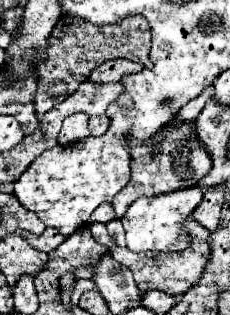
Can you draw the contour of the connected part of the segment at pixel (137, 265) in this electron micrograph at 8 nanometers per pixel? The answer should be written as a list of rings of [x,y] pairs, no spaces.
[[[189,218],[189,220],[185,222],[185,230],[193,236],[193,244],[191,244],[191,248],[187,248],[185,252],[159,252],[158,254],[149,251],[145,253],[134,253],[127,247],[117,246],[114,240],[111,240],[111,236],[107,234],[105,224],[91,224],[89,228],[91,228],[93,238],[95,238],[99,244],[105,244],[111,256],[133,272],[135,282],[137,282],[137,286],[139,286],[143,292],[147,292],[147,290],[161,290],[161,292],[171,294],[171,296],[175,296],[175,294],[185,294],[185,292],[187,292],[191,286],[195,286],[197,280],[201,278],[201,274],[203,274],[203,270],[205,270],[205,264],[207,264],[207,260],[209,260],[209,254],[211,254],[211,246],[209,246],[209,236],[211,236],[211,232],[209,232],[205,226],[201,226],[197,220],[193,220],[193,218]]]

